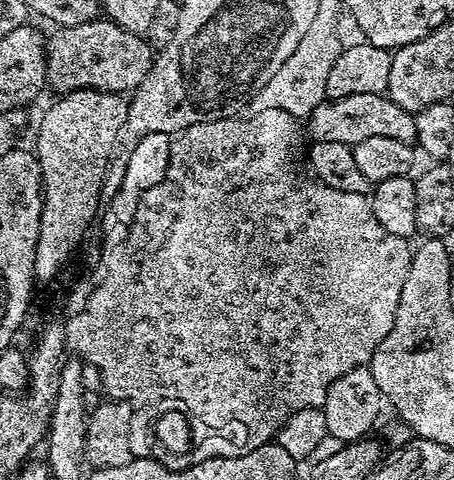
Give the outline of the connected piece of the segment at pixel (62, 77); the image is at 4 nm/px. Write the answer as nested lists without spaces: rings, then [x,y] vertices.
[[[96,18],[81,26],[56,27],[54,31],[45,44],[47,84],[52,93],[92,88],[98,92],[130,94],[145,82],[151,69],[153,49],[140,33],[125,30],[106,18]]]

